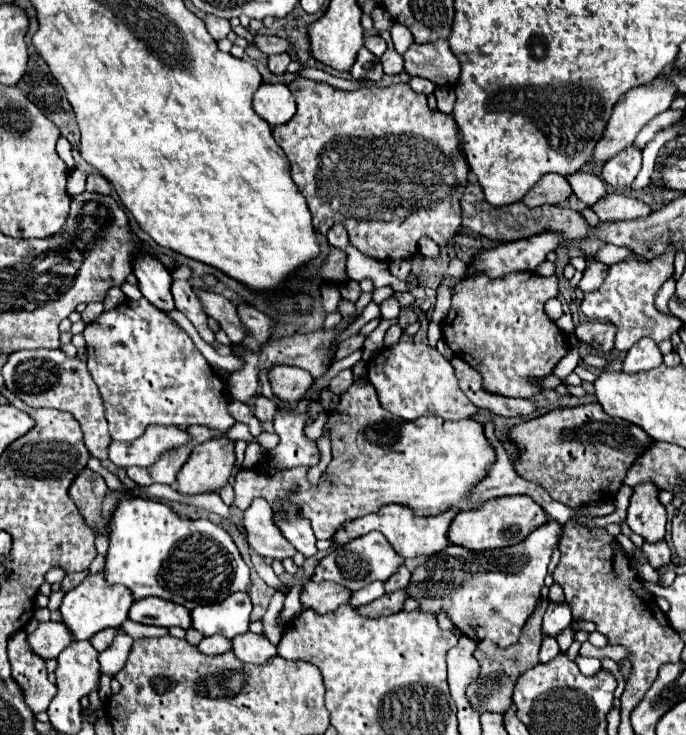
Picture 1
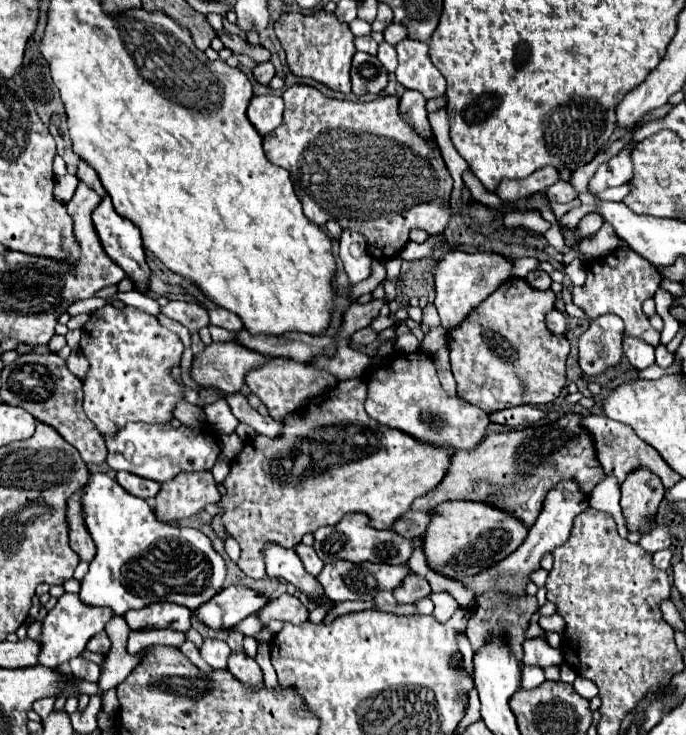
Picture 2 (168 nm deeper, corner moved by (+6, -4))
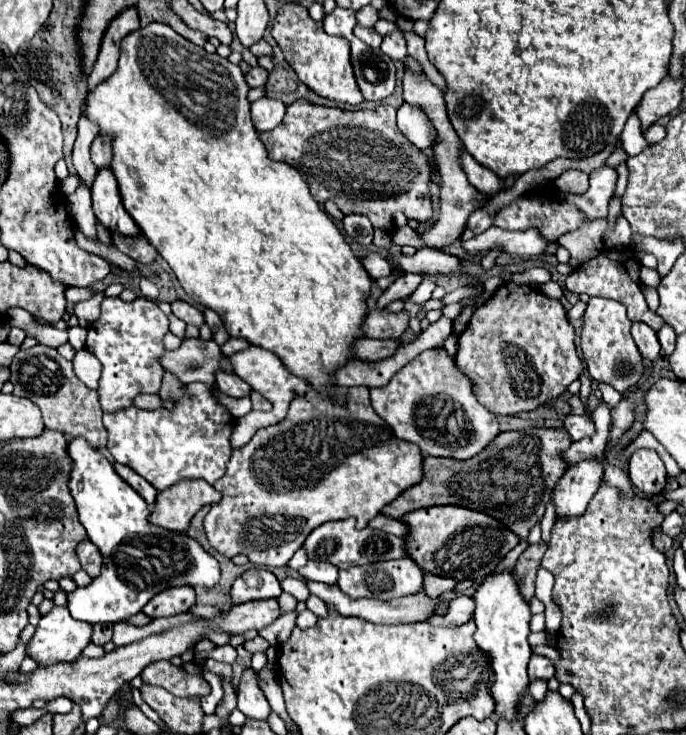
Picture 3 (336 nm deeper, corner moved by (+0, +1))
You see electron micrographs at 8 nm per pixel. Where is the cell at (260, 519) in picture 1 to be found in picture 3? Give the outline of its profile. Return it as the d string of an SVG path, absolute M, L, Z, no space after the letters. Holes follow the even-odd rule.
M306 579L306 587L312 595L318 595L330 609L338 611L344 617L360 617L372 623L416 623L416 621L424 621L428 615L434 613L436 607L436 599L428 597L426 593L416 593L416 595L408 595L408 597L400 597L400 599L392 599L392 601L380 601L380 599L352 599L348 595L344 595L340 591L340 587L332 585L324 585L324 583L312 583Z

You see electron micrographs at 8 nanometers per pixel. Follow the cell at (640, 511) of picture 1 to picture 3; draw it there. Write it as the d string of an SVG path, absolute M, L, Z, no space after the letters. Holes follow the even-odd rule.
M638 449L630 457L628 473L630 473L632 483L646 495L660 495L666 489L668 475L656 451Z

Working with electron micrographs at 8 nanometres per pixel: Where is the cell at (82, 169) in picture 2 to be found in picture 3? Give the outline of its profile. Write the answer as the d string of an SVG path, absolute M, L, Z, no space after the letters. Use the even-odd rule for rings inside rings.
M96 137L92 147L90 147L90 155L92 155L92 163L102 169L102 167L110 167L110 159L112 159L112 149L110 149L110 139L108 137Z

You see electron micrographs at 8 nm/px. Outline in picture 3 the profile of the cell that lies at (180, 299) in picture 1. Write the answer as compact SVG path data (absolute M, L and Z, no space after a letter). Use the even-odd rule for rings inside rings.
M180 299L172 303L172 313L174 313L178 319L182 319L182 321L186 321L186 323L192 323L192 325L196 325L196 327L202 327L202 325L206 323L200 309L196 309L194 305L190 305L190 303L186 303L186 301L180 301Z

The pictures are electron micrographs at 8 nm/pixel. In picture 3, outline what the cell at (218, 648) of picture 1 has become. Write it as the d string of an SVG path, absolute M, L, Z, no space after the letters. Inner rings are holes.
M222 645L222 647L216 647L212 653L210 653L212 659L216 661L224 661L224 663L234 663L236 661L236 649L232 645Z

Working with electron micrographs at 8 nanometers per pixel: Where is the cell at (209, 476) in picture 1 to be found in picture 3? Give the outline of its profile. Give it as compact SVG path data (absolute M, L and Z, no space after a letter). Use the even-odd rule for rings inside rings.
M182 479L176 487L160 491L150 521L172 531L188 531L190 519L204 507L220 499L220 493L204 479Z

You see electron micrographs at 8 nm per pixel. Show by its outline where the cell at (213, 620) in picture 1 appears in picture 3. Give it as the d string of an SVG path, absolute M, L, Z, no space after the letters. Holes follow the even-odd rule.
M248 569L234 581L230 597L234 605L240 605L256 599L280 597L280 593L282 587L280 581L274 577L274 573L270 573L268 569Z

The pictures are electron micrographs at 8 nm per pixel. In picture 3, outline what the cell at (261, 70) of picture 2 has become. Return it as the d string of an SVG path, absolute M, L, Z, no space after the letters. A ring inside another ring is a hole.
M252 67L250 73L246 73L246 81L250 87L262 87L268 81L268 71L264 71L264 67Z

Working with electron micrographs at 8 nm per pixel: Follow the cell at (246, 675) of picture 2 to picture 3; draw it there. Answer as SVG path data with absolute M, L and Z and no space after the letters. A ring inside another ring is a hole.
M252 667L244 669L238 683L238 709L252 719L268 719L270 715L270 705L258 685L258 673Z

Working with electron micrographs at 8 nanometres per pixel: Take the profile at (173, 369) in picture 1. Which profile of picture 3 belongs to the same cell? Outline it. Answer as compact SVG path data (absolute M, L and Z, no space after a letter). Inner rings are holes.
M106 297L102 301L102 313L88 329L86 349L92 351L102 363L98 399L104 413L134 407L136 395L156 395L160 391L164 377L160 355L164 355L164 335L170 331L168 325L168 317L152 299L136 297L132 303L124 303L120 297Z

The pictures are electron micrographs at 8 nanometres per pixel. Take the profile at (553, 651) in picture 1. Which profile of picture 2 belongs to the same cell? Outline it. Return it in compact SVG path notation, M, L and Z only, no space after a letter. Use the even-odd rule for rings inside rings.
M524 668L522 670L522 688L532 690L544 682L542 668Z

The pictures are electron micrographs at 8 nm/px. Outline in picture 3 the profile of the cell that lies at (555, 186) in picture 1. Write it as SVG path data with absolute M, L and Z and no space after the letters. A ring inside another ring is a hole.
M564 171L556 181L556 187L564 193L574 193L574 195L582 195L584 191L588 191L588 175L582 171Z

